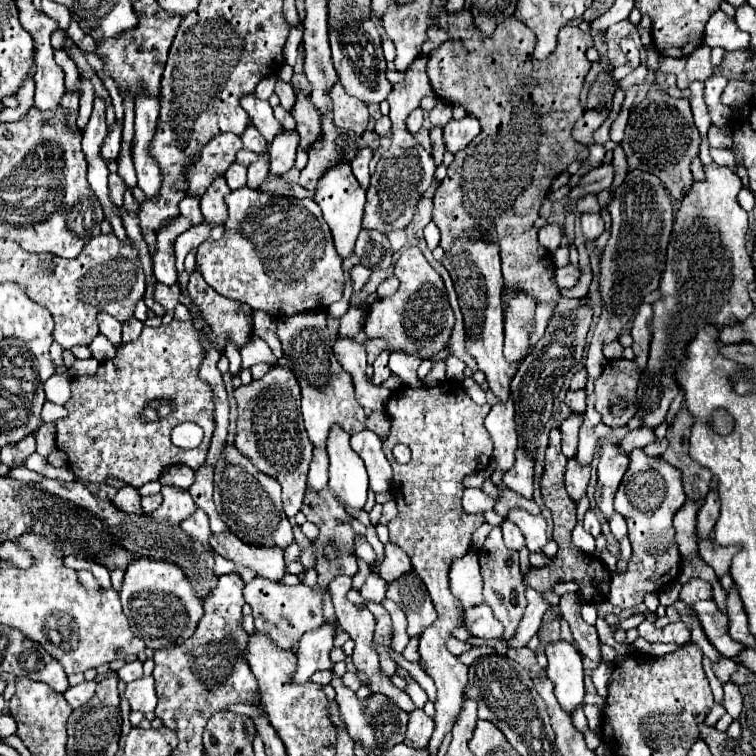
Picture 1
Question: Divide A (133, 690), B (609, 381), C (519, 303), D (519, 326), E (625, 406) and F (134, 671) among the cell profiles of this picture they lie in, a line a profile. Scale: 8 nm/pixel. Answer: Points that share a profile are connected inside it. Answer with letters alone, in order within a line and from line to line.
A
B E
C D
F

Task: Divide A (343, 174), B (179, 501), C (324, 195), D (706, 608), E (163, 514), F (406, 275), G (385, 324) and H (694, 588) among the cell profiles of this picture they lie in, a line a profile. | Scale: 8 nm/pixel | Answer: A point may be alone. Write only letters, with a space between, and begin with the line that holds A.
A C
B E
D
F G
H

